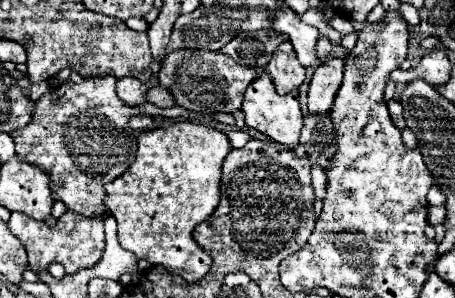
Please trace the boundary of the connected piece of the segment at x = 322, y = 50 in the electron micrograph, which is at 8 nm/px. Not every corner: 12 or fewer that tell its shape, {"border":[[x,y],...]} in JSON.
{"border":[[318,38],[318,52],[320,62],[332,60],[330,50],[332,42],[328,38]]}

